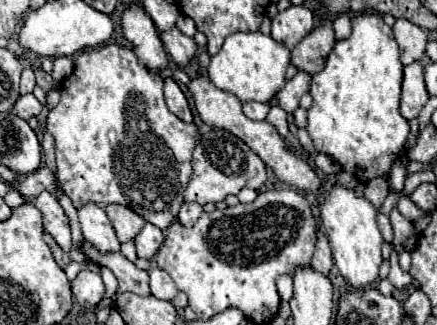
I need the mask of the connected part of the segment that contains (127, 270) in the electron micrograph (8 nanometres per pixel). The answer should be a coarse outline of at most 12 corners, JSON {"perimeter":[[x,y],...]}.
{"perimeter":[[82,242],[84,252],[108,266],[118,278],[118,292],[150,296],[148,272],[122,254],[100,254]]}

